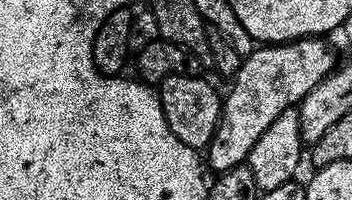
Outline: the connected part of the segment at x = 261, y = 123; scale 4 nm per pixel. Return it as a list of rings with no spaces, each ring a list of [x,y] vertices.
[[[323,38],[298,39],[290,43],[265,44],[245,56],[233,85],[221,104],[220,123],[206,148],[206,163],[219,173],[241,166],[254,142],[278,116],[299,104],[306,93],[318,85],[336,65],[334,55]]]

